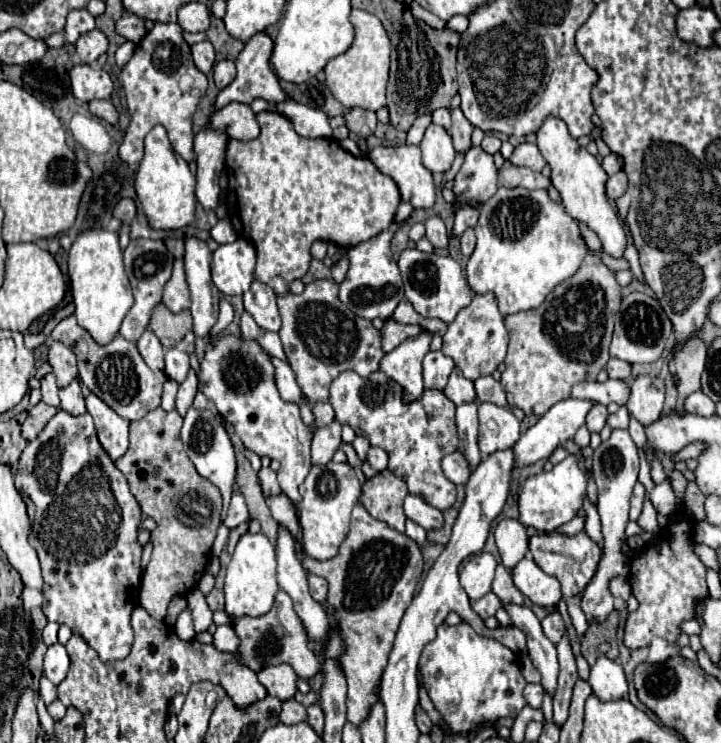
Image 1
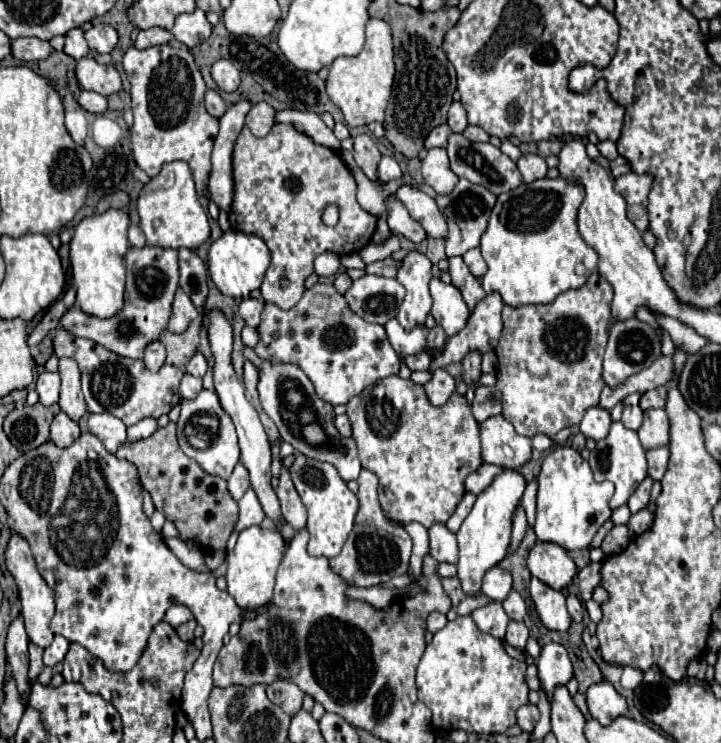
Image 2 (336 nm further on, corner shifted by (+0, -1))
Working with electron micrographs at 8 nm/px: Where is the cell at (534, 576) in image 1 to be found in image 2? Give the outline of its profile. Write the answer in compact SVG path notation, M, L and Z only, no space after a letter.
M532 578L528 590L530 590L530 596L534 600L534 606L536 606L536 612L542 620L542 624L548 630L566 632L572 624L572 618L566 612L566 596L558 590L552 590L538 578Z

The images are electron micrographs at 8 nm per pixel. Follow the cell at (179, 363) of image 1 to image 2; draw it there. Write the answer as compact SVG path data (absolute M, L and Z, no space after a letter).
M196 352L192 356L192 360L186 364L186 372L192 376L204 376L206 370L208 370L208 360L204 358L202 352Z

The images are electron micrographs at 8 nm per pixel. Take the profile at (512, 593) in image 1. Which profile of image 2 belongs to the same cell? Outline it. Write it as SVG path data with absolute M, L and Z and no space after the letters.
M510 622L508 630L506 630L506 638L504 638L512 648L516 650L524 650L526 640L528 640L528 628L524 626L524 622Z

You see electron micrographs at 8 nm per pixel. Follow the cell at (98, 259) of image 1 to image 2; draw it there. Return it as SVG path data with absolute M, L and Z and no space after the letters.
M116 208L106 210L104 214L94 214L84 218L72 236L70 242L70 264L72 264L72 282L78 292L76 306L90 316L108 318L120 312L124 306L124 254L128 252L128 214Z

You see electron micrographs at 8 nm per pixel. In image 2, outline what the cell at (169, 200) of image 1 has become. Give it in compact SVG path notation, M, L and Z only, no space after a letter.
M180 160L166 164L162 172L142 188L138 198L140 228L146 236L148 246L196 250L200 244L204 244L210 238L210 224L208 215L198 199L188 164Z

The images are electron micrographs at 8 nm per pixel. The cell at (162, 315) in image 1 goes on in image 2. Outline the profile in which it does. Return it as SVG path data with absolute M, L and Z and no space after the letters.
M198 316L196 320L192 320L192 324L188 326L186 332L182 334L172 334L172 332L162 332L160 342L166 346L166 362L182 368L188 364L188 360L196 354L198 350L198 336L200 336L200 328L202 328L202 316Z

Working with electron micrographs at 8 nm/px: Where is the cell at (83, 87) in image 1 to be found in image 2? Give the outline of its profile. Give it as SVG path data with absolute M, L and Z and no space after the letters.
M86 56L78 62L76 78L84 90L94 90L102 96L110 96L122 88L120 74L114 64L102 66L92 56Z

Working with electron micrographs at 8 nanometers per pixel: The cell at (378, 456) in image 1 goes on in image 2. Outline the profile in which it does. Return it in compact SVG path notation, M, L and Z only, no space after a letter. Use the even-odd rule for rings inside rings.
M244 348L244 358L252 360L252 364L260 370L258 380L258 392L262 406L266 414L272 418L272 422L278 426L278 432L284 442L292 444L296 452L320 460L330 462L344 482L356 480L360 474L360 460L356 452L354 438L344 438L334 428L334 408L332 404L320 400L312 388L312 382L300 372L300 368L292 364L278 364L272 366L264 360L256 360L256 354L252 348ZM324 432L324 434L322 434Z

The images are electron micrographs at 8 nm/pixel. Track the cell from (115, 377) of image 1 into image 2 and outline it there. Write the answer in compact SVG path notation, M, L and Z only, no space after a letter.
M60 328L54 336L54 352L58 358L70 356L78 362L88 412L108 412L120 418L126 426L132 426L142 418L160 418L162 414L168 414L174 404L180 402L178 386L184 372L176 366L164 364L156 374L152 374L142 360L120 358L92 340L76 338L70 332L64 332L64 328Z

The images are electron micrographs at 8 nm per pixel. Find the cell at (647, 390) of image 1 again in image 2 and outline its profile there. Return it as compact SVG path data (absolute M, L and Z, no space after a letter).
M652 408L644 412L644 422L638 430L640 442L646 450L658 448L658 446L666 446L670 442L670 434L668 434L668 416L664 410L660 408Z

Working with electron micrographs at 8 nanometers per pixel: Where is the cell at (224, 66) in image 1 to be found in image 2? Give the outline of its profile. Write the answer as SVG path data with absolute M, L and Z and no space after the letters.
M218 60L212 64L212 78L222 92L234 92L240 86L240 72L230 60Z

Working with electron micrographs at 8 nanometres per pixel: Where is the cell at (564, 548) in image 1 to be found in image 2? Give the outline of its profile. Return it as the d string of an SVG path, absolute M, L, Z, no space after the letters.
M552 542L536 544L528 554L528 570L554 590L564 590L576 576L576 564L564 548Z

